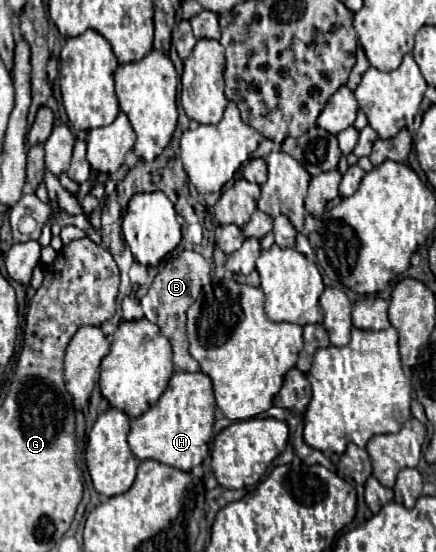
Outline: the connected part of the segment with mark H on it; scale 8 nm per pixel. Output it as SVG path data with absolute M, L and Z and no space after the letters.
M174 372L160 400L132 422L128 444L134 456L140 460L152 458L190 472L194 466L202 464L204 456L210 450L208 442L212 440L214 410L216 402L210 376L206 376L204 372Z

